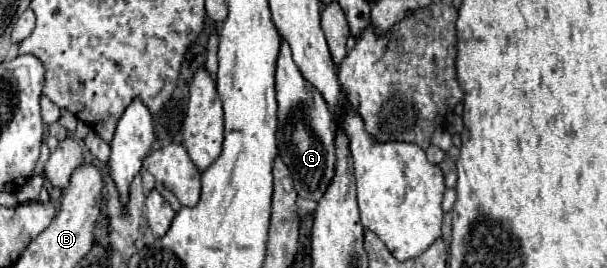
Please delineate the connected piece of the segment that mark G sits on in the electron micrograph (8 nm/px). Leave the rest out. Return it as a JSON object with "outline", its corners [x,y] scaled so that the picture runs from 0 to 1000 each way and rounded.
{"outline":[[[473,157],[463,164],[453,306],[456,306],[453,336],[456,336],[456,381],[460,381],[460,485],[456,485],[460,582],[479,634],[489,724],[526,754],[552,657],[555,590],[552,590],[549,425],[542,418],[529,351],[499,299],[496,269],[489,261],[479,216],[479,187]]]}

